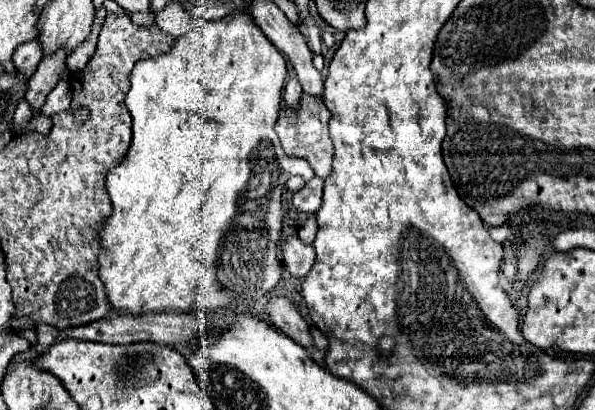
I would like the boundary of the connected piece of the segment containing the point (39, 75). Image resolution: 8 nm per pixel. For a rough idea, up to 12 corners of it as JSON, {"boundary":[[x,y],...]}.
{"boundary":[[62,53],[42,57],[26,93],[40,113],[64,73]]}

